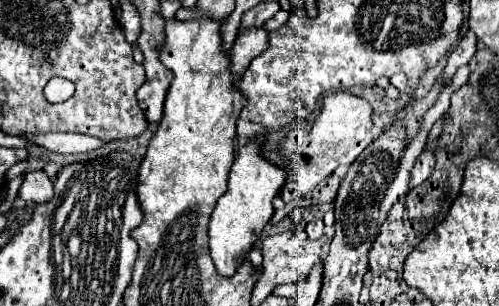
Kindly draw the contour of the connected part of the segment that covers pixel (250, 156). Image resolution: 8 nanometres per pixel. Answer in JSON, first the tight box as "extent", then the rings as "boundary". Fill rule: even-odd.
{"extent":[209,137,285,277],"boundary":[[[253,137],[235,153],[235,163],[229,173],[229,187],[225,195],[219,197],[209,221],[209,251],[221,277],[235,275],[249,251],[261,241],[261,233],[273,217],[273,197],[285,183],[285,171],[261,157],[259,143],[261,139]]]}

